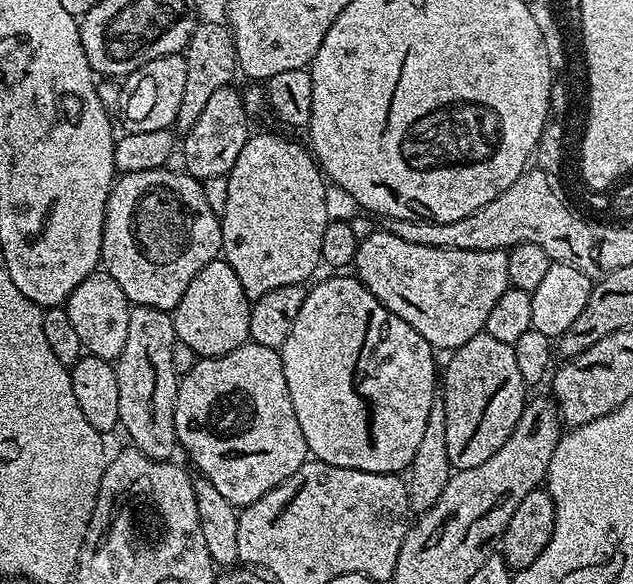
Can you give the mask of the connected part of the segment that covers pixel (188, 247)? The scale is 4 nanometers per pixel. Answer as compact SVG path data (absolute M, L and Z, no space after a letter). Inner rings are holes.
M165 166L158 170L138 170L138 174L125 172L113 183L106 202L106 210L104 211L102 250L100 251L103 271L108 272L110 278L114 278L114 282L118 282L118 286L122 286L122 294L126 294L129 305L156 307L166 313L171 313L178 306L178 302L182 302L182 294L186 294L186 286L190 286L190 282L194 279L194 274L198 274L198 270L202 270L202 266L206 266L211 260L217 259L222 252L220 217L214 210L210 210L210 202L206 202L203 183L195 180L183 170L171 172L170 169L171 167Z

